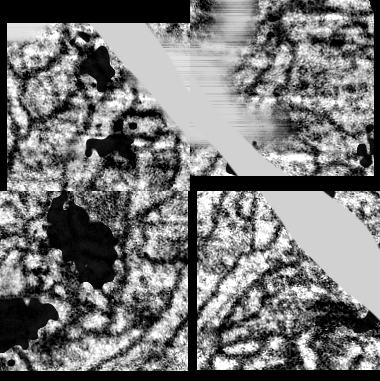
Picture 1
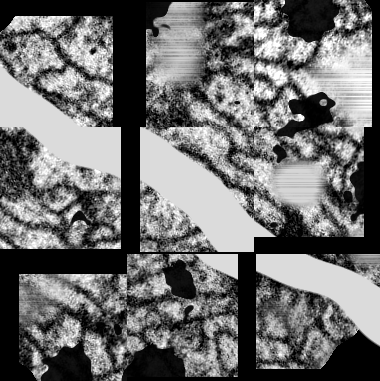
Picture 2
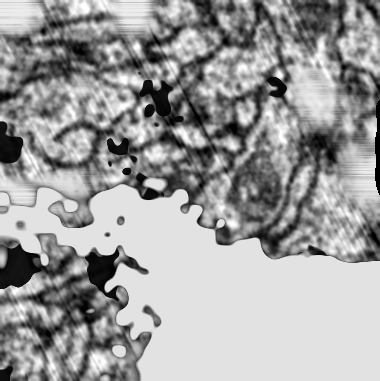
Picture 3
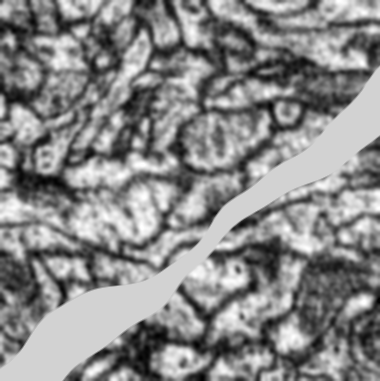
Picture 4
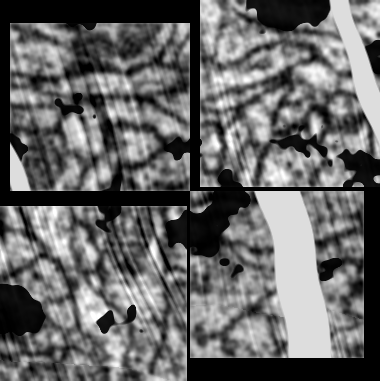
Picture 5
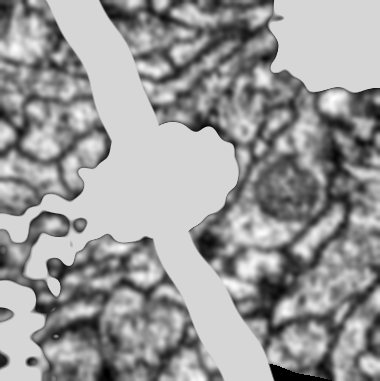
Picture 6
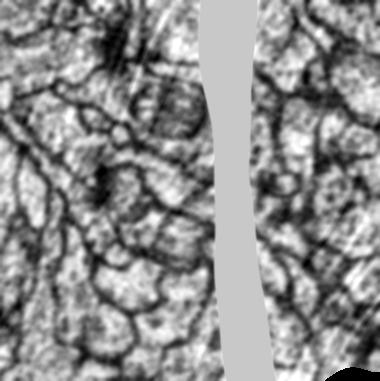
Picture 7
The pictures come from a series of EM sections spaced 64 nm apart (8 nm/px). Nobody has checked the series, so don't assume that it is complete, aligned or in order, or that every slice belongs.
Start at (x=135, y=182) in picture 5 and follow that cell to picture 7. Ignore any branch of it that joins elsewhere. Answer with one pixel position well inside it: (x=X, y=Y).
(x=360, y=79)

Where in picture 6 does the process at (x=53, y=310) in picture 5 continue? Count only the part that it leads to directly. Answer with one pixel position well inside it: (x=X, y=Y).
(x=277, y=119)

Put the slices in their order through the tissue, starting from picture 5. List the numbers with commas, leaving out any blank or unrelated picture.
5, 3, 7, 6, 1, 2, 4

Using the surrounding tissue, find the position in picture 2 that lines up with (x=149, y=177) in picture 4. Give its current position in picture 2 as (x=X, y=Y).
(x=251, y=190)

